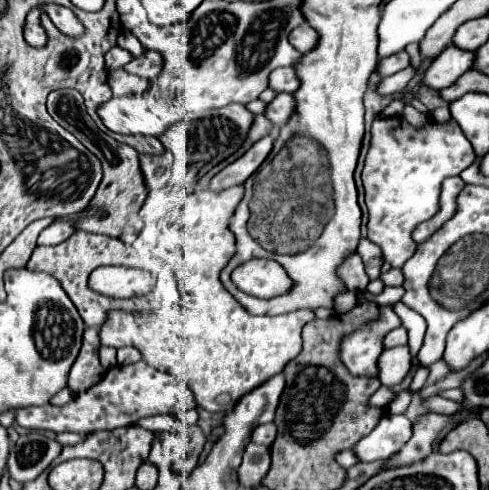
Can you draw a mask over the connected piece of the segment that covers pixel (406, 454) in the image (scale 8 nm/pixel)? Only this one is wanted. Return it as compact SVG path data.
M425 414L419 416L413 422L413 434L409 438L409 442L395 452L391 458L387 458L383 470L391 470L397 466L411 466L419 460L425 460L431 452L433 452L433 442L437 438L437 434L443 430L443 426L447 426L451 420L449 414Z

